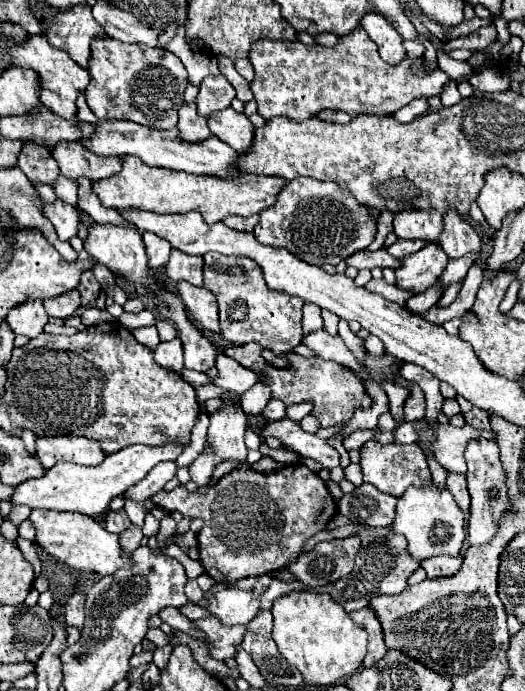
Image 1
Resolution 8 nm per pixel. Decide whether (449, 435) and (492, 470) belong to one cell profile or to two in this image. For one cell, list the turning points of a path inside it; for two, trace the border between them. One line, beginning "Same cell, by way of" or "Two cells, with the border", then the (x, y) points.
Two cells, with the border (466, 475), (468, 471), (467, 462), (465, 459), (465, 451), (467, 450), (467, 447), (473, 442), (480, 442), (481, 439), (496, 442)

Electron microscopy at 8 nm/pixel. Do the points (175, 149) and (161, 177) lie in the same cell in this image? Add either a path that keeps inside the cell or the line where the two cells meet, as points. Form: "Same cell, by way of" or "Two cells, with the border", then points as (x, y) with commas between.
Two cells, with the border (122, 158), (127, 155), (137, 156), (148, 166), (164, 167), (190, 174), (217, 176), (221, 179), (233, 179), (242, 173)

